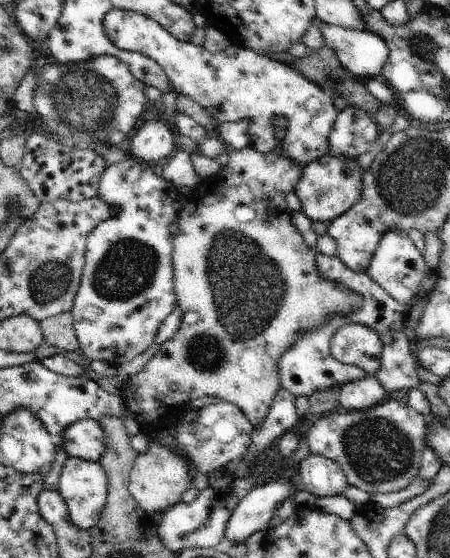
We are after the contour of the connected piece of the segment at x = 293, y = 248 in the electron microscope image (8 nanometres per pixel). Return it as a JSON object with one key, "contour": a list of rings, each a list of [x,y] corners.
{"contour":[[[244,147],[240,150],[234,149],[228,153],[229,159],[225,165],[224,173],[217,179],[204,181],[201,185],[194,189],[189,195],[186,204],[178,214],[179,229],[173,240],[173,285],[177,296],[177,306],[183,310],[183,317],[176,331],[176,334],[165,342],[156,354],[148,361],[148,364],[135,375],[132,375],[122,386],[120,390],[120,398],[124,402],[125,410],[139,424],[143,430],[143,434],[148,437],[148,448],[146,451],[139,452],[134,461],[129,476],[129,491],[134,497],[140,508],[145,513],[164,512],[178,504],[180,496],[192,487],[193,471],[189,466],[188,460],[177,451],[172,450],[168,445],[163,445],[160,441],[152,439],[154,436],[155,424],[163,414],[169,411],[179,411],[187,406],[190,400],[195,398],[204,398],[204,396],[218,396],[224,401],[236,404],[238,408],[247,416],[247,419],[253,424],[254,428],[259,428],[266,418],[277,392],[281,389],[281,372],[279,371],[279,362],[285,351],[290,350],[301,335],[311,333],[319,329],[329,319],[335,315],[340,317],[348,316],[353,311],[359,311],[364,302],[361,294],[354,293],[347,289],[339,282],[329,281],[321,277],[316,264],[316,251],[313,251],[306,245],[306,241],[298,228],[292,222],[292,214],[294,213],[288,207],[285,199],[288,192],[295,190],[302,171],[291,159],[285,159],[281,153],[262,154],[254,147]]]}

